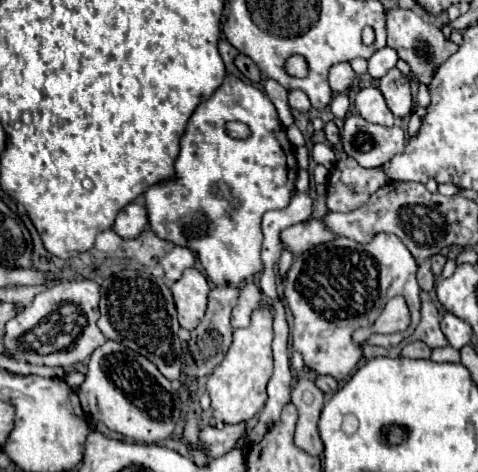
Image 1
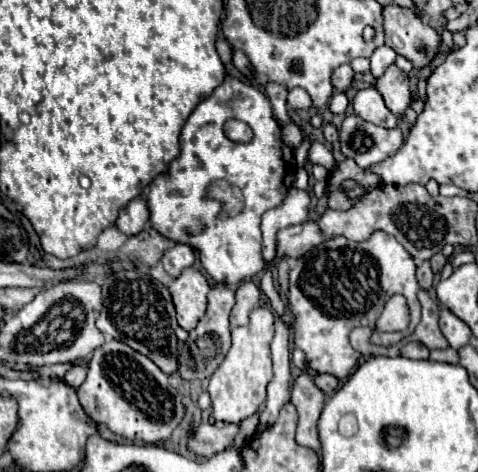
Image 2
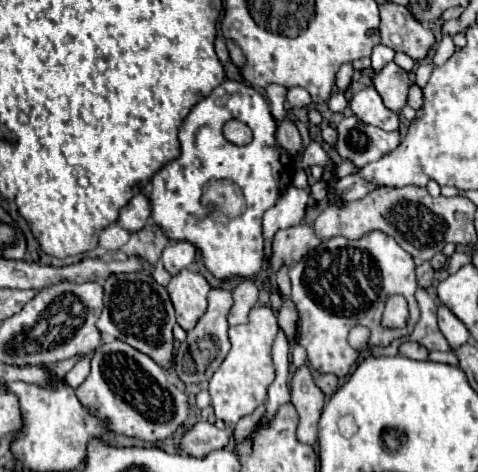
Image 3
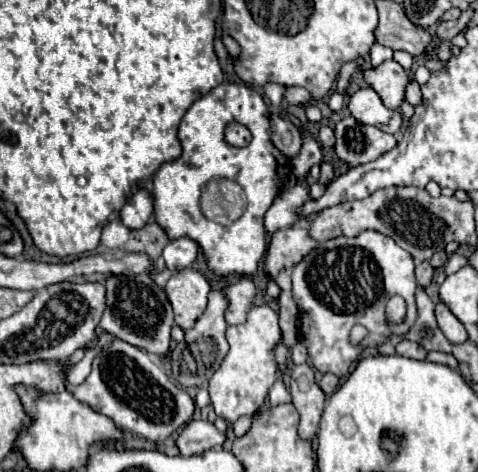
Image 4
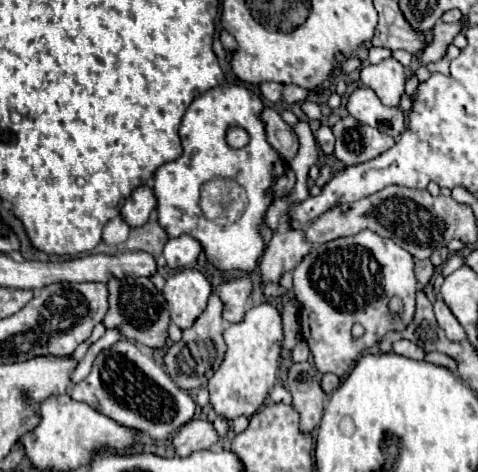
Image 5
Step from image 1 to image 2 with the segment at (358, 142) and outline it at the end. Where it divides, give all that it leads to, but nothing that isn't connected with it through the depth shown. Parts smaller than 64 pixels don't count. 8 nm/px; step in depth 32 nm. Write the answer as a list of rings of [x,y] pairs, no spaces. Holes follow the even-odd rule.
[[[346,116],[340,124],[340,152],[352,158],[360,168],[368,168],[396,152],[402,144],[400,128],[386,130],[360,120],[360,116]]]

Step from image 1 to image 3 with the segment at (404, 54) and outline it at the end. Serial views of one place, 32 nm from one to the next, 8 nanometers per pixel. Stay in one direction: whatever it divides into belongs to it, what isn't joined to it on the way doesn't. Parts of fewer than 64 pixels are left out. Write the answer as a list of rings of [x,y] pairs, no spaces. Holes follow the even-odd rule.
[[[382,2],[380,6],[380,42],[396,52],[404,52],[414,60],[428,56],[428,50],[434,44],[434,34],[412,20],[406,6],[394,2]]]

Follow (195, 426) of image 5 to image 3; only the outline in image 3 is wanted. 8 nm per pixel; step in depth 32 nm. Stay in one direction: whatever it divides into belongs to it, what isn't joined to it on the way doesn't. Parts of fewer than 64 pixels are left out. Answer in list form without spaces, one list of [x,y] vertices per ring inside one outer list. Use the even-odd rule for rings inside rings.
[[[196,422],[192,428],[188,428],[180,438],[180,448],[188,456],[206,456],[212,450],[224,448],[230,440],[232,426],[226,426],[224,430],[218,430],[210,422]]]

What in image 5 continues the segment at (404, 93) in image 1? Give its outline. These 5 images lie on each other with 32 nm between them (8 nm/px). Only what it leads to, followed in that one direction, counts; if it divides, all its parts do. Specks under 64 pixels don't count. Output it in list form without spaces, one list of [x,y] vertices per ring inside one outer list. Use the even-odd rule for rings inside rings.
[[[386,58],[380,64],[362,66],[360,82],[372,88],[382,104],[398,106],[400,96],[404,92],[404,84],[406,84],[404,66],[394,58]]]

